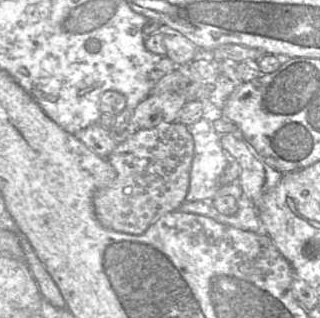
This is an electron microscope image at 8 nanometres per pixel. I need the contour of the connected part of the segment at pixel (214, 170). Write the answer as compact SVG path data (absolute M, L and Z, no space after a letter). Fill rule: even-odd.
M201 118L187 126L194 140L194 156L186 201L208 201L217 196L219 178L229 162L212 123Z

